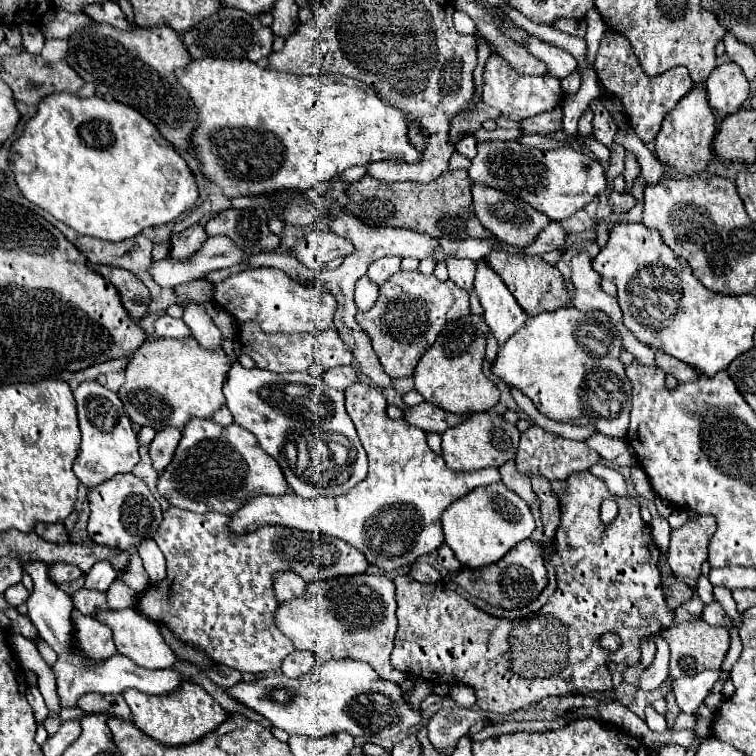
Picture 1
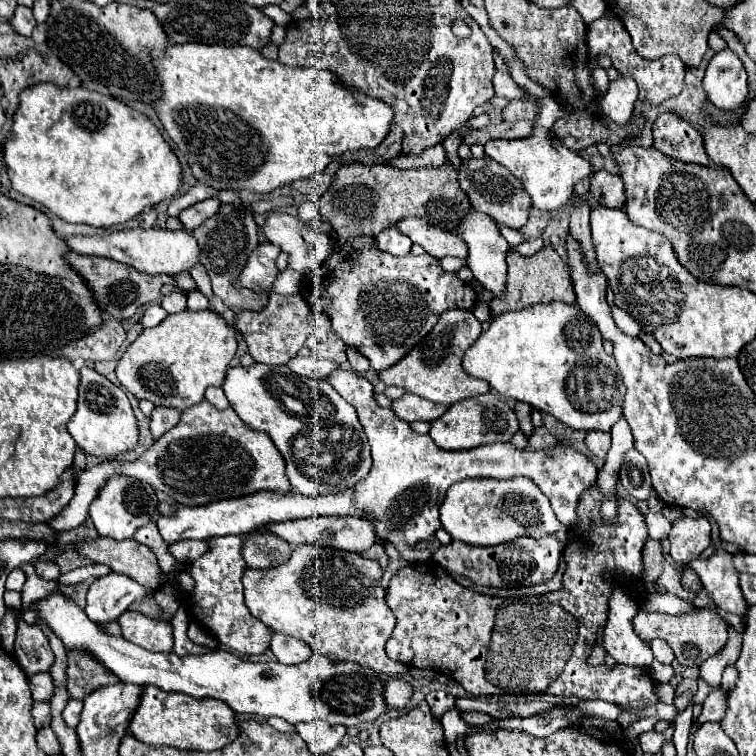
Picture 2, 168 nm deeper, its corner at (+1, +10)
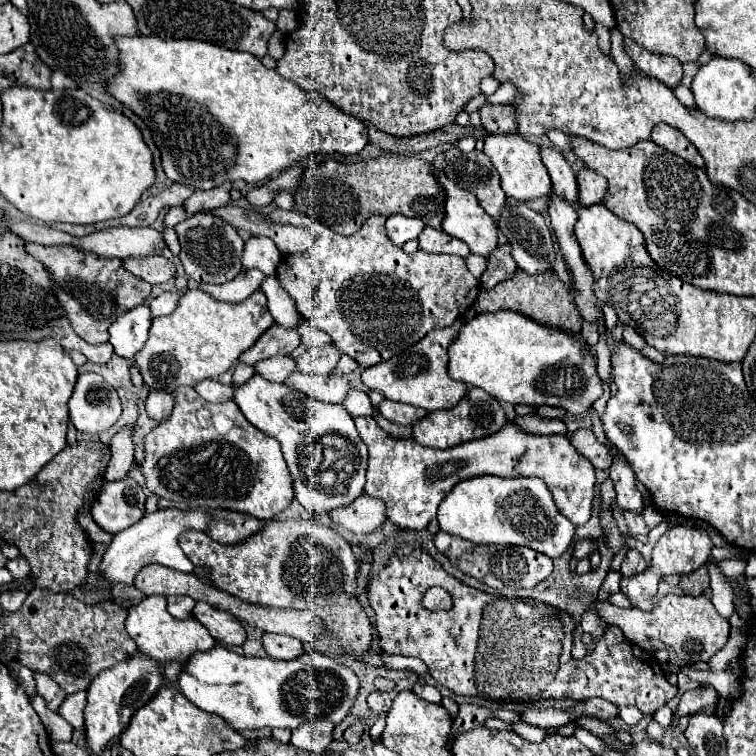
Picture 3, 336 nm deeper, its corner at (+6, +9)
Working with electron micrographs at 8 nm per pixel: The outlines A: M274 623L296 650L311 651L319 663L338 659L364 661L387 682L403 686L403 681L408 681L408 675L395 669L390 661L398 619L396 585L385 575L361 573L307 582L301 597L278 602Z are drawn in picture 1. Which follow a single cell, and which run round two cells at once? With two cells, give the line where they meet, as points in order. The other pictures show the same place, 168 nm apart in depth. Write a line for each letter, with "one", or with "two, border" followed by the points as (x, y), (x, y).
A: one

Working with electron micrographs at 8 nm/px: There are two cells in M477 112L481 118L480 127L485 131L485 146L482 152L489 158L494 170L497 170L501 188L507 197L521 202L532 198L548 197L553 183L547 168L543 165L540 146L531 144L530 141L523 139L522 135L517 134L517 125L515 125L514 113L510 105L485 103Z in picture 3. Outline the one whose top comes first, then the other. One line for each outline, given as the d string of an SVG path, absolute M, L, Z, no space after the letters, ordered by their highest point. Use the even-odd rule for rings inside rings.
M485 103L477 110L485 135L517 134L517 125L510 105Z
M520 134L485 135L484 140L485 146L482 152L489 158L490 165L494 167L494 170L497 170L501 188L507 197L521 202L532 200L532 198L548 197L552 191L553 183L551 183L547 168L543 165L540 146L531 144Z

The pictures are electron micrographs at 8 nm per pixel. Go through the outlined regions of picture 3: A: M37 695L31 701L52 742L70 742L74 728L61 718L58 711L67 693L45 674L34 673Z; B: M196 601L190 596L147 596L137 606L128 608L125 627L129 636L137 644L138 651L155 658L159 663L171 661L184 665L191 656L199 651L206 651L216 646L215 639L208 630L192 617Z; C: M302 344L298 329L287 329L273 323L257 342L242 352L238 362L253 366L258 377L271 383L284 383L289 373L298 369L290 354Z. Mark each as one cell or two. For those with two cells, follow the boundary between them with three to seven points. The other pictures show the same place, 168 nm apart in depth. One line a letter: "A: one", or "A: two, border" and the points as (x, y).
A: two, border (39, 695), (44, 703), (57, 713)
B: two, border (166, 597), (165, 605), (172, 617), (177, 619), (191, 617)
C: two, border (289, 356), (281, 354), (271, 355), (252, 365)

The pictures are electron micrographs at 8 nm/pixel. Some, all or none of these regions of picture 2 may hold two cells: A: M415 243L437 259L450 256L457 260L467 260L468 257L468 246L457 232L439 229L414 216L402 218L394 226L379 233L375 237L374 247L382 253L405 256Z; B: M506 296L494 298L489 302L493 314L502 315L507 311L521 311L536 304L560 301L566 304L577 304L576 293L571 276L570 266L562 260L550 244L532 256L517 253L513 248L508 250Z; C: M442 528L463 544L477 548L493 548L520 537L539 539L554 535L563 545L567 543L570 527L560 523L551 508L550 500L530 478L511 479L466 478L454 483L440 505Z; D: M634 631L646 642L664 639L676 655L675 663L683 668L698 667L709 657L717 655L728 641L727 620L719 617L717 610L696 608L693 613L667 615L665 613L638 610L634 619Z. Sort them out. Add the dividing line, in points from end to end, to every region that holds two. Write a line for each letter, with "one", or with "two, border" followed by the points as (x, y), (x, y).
A: two, border (392, 226), (403, 234), (413, 243)
B: one
C: one
D: one

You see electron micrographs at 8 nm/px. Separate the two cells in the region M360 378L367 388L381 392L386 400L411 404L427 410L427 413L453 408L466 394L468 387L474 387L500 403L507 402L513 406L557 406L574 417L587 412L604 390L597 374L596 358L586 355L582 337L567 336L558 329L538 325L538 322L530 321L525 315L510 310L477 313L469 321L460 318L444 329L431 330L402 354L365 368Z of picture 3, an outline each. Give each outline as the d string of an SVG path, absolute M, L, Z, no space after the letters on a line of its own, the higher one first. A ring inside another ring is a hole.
M513 311L477 313L458 330L457 337L448 348L448 373L453 380L465 383L467 387L483 390L498 401L513 406L542 404L562 407L573 417L584 414L603 394L602 380L596 370L596 358L586 355L584 339L580 336L567 336L558 329L538 325L530 318Z
M458 319L444 329L434 329L427 333L420 342L416 342L407 351L392 356L376 366L363 370L361 382L371 390L377 390L386 400L394 400L417 406L427 413L453 408L467 392L467 385L453 380L448 373L449 344L457 337L458 330L466 324L465 319Z

